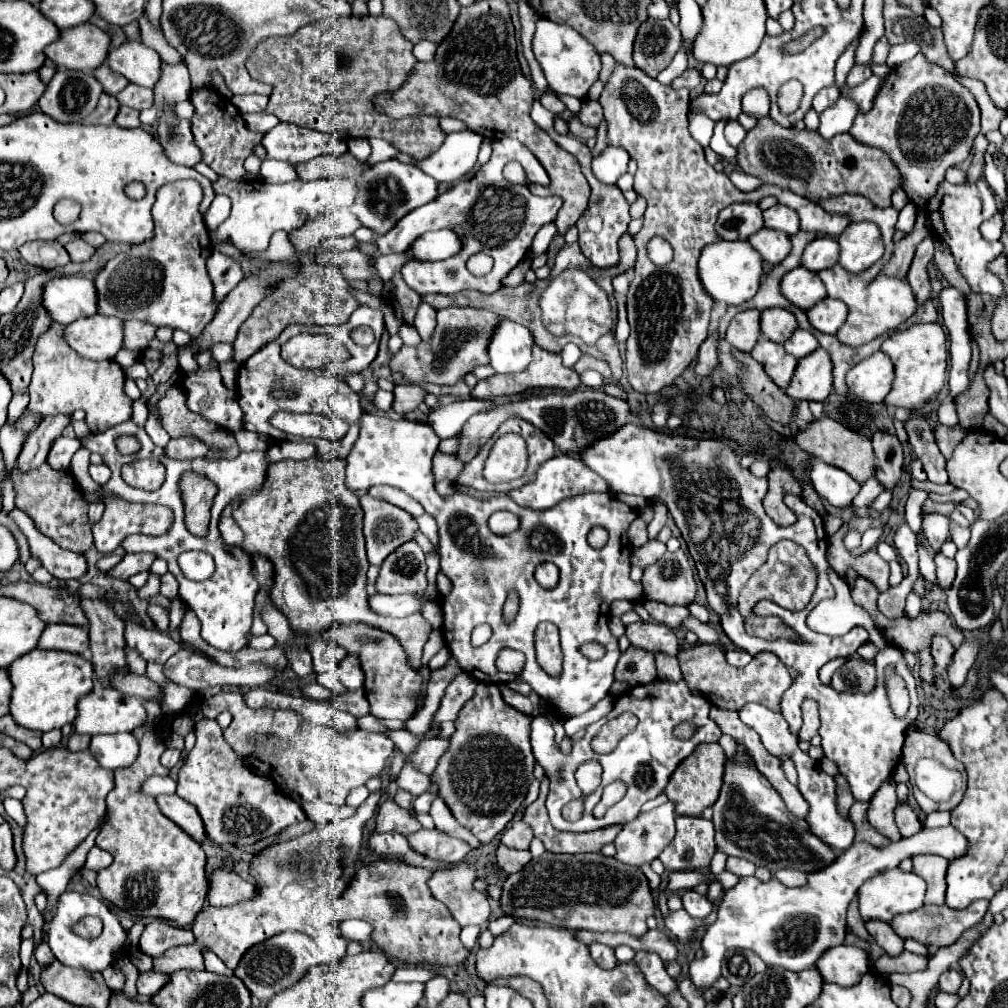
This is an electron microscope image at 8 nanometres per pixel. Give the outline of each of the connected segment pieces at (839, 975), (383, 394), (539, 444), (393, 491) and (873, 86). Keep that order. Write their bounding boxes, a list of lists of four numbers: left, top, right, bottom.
[[817,945,869,987],[373,391,393,411],[509,417,555,481],[369,485,425,517],[840,75,884,111]]

